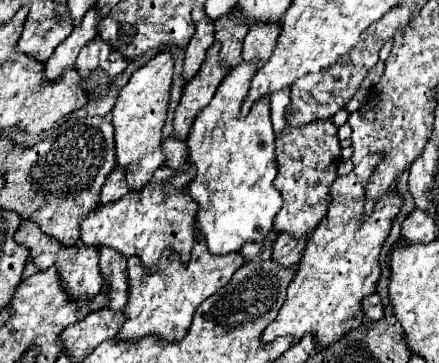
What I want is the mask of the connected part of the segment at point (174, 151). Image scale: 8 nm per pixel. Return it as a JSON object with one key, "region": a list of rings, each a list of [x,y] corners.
{"region":[[[169,137],[161,145],[163,145],[163,153],[167,155],[167,159],[165,159],[167,167],[173,167],[173,171],[175,171],[175,167],[185,165],[183,163],[183,159],[187,157],[187,151],[185,151],[187,145],[185,145],[185,141],[177,141],[177,139]]]}

